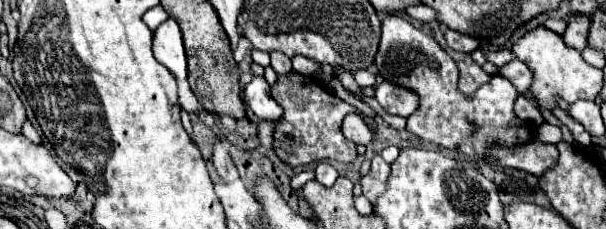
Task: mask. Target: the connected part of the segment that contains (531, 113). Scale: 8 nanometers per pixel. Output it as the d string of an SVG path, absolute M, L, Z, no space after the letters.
M522 95L516 101L516 111L522 115L522 119L530 119L532 123L544 123L542 113L534 105L530 105Z

